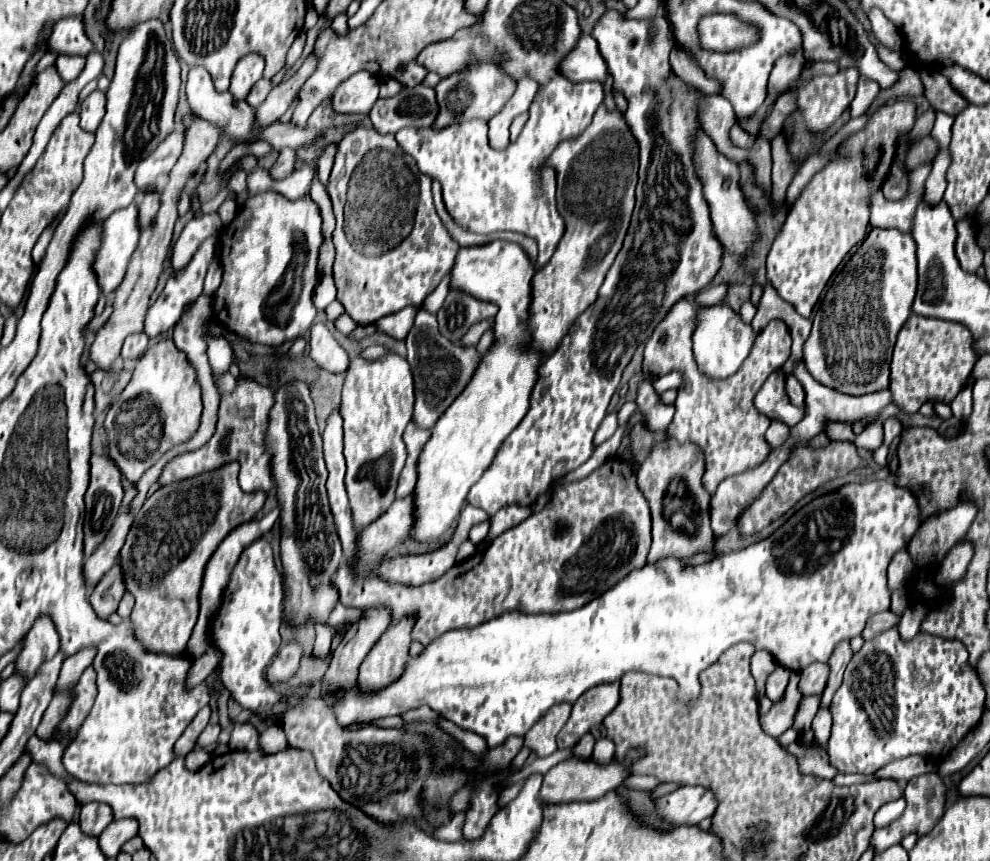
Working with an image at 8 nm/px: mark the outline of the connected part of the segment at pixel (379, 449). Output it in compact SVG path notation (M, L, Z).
M396 353L384 355L374 363L356 357L350 363L342 389L344 417L344 457L346 457L346 491L352 507L354 529L362 531L378 519L392 503L398 475L406 461L402 433L412 419L414 381L410 365Z

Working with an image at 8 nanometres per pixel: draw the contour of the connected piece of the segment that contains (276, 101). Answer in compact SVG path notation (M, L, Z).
M310 53L304 59L304 63L300 65L300 69L296 73L292 73L292 77L288 77L286 81L282 81L278 87L274 87L270 91L266 101L256 109L258 125L268 125L286 113L290 103L298 97L298 91L304 85L304 81L308 79L308 75L312 75L312 71L316 69L316 65L318 65L316 57L318 57L316 53L314 55Z

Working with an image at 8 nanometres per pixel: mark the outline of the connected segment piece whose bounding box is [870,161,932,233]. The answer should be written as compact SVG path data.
M924 161L916 167L916 171L908 173L908 191L904 199L898 201L886 201L882 193L876 193L872 197L872 215L870 225L872 227L896 227L902 233L910 233L914 225L916 209L924 195L924 181L932 171L932 161Z

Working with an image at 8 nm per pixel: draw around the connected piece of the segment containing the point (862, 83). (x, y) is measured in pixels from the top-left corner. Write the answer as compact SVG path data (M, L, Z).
M860 79L860 81L858 81L856 97L854 97L854 101L850 103L852 117L864 115L864 111L870 107L870 103L876 99L878 93L880 93L880 85L878 85L878 83L874 83L874 81L870 81L870 79Z

